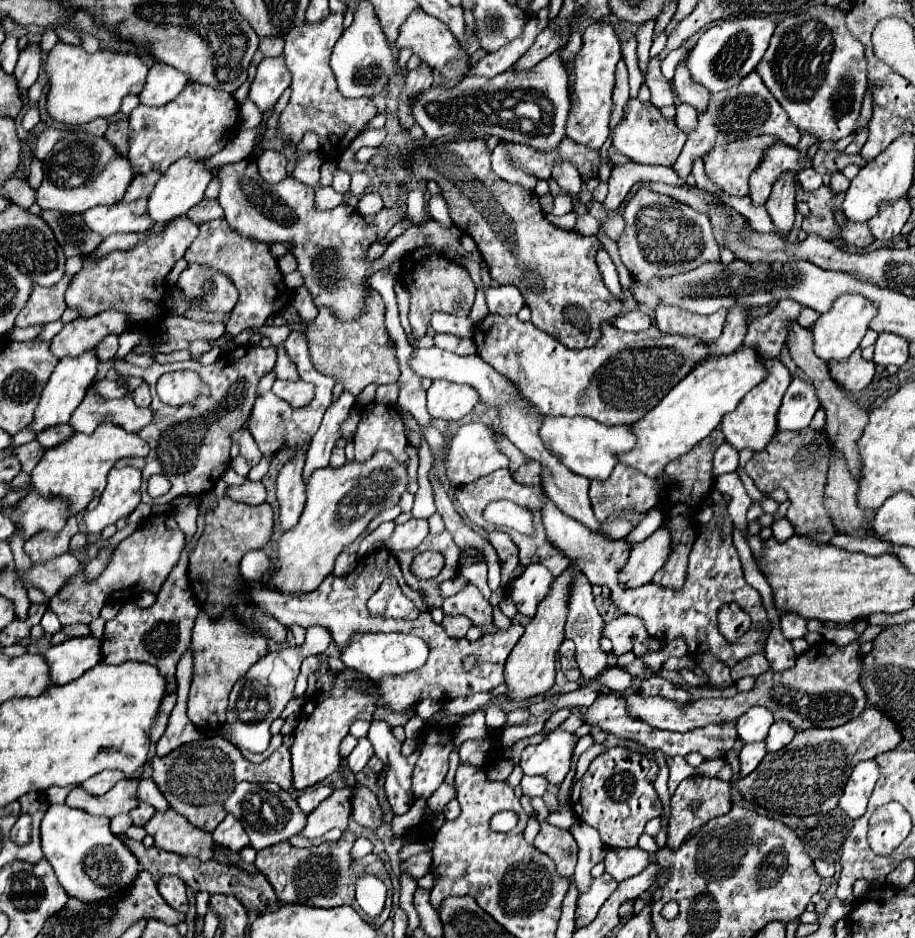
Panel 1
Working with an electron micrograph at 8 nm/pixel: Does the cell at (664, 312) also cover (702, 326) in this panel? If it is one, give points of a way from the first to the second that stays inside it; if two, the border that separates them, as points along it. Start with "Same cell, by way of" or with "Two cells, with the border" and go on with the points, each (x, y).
Same cell, by way of (701, 325)

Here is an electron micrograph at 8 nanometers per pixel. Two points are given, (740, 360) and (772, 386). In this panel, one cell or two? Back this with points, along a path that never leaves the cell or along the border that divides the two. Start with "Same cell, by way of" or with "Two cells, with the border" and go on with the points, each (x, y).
Two cells, with the border (719, 427), (723, 417), (734, 411), (739, 406), (739, 403), (759, 383), (763, 382), (763, 379), (767, 376), (766, 367), (764, 366), (765, 361)

